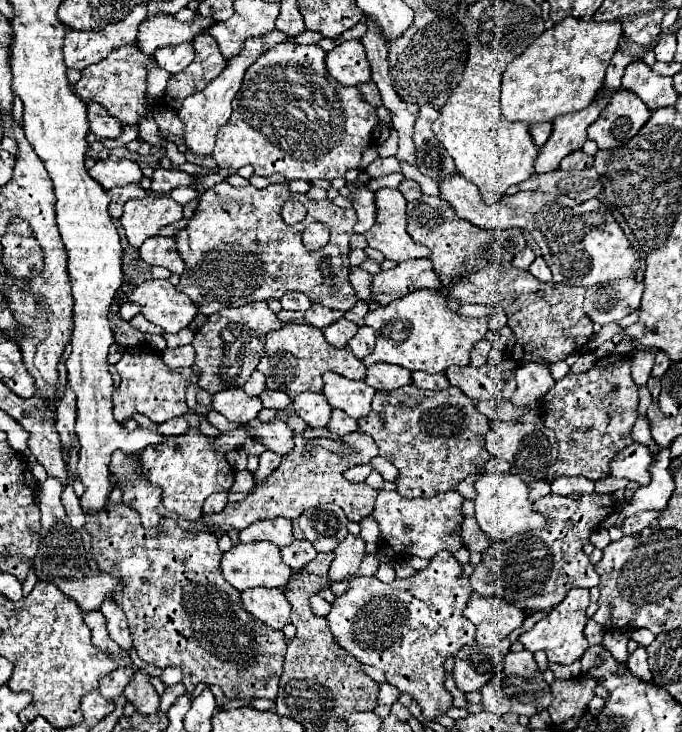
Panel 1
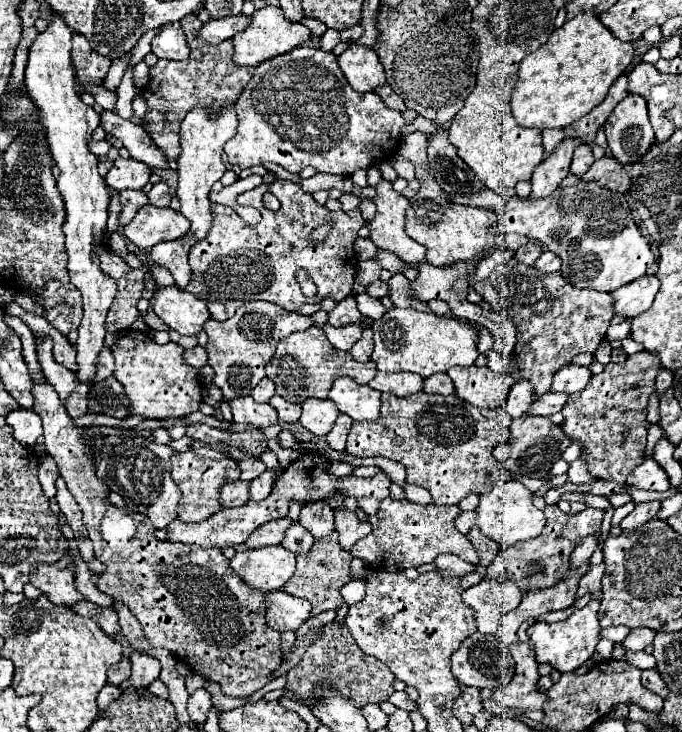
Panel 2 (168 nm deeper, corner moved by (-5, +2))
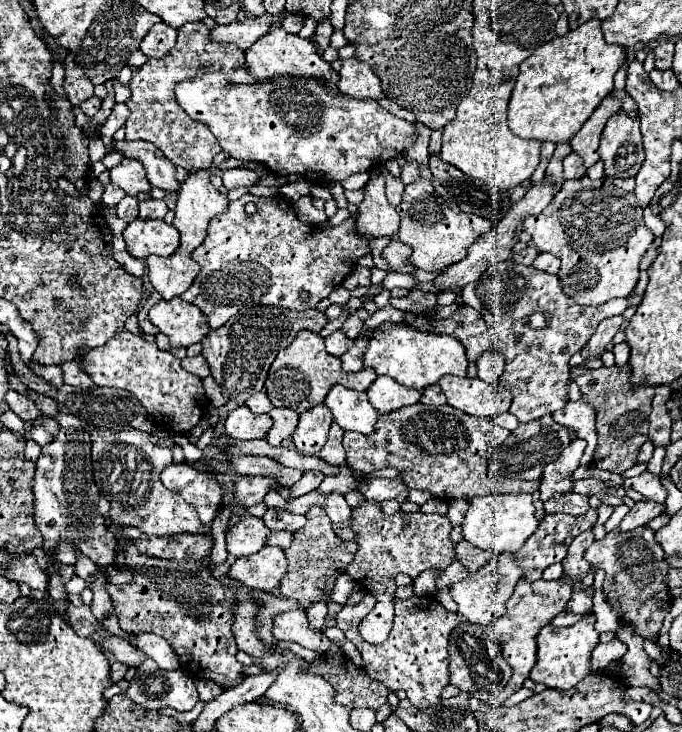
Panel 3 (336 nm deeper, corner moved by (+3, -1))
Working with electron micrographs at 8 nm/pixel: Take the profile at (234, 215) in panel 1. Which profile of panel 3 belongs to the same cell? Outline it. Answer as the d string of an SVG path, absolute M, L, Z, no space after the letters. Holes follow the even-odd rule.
M244 194L242 198L230 202L226 214L220 214L210 222L206 240L192 254L192 258L200 264L202 270L196 276L194 284L182 294L182 298L190 304L196 304L208 316L208 324L212 328L224 326L230 320L230 316L234 316L242 306L272 304L272 306L284 306L284 308L300 312L300 310L316 308L316 304L320 300L328 298L328 294L336 286L342 284L346 274L352 272L356 262L368 254L372 254L372 248L368 244L368 236L358 234L356 220L352 216L348 220L344 220L340 226L336 226L332 230L324 230L320 226L302 224L296 218L292 202L288 200L288 206L286 206L286 198L280 194L278 194L278 198L276 196L258 198L252 194ZM248 202L254 202L258 208L258 212L254 216L244 214L244 206ZM302 292L310 294L308 300L298 298Z

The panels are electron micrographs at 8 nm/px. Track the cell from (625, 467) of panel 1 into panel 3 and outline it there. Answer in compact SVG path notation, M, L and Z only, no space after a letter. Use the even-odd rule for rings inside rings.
M642 472L636 478L626 478L624 488L626 490L638 490L640 494L644 494L646 498L650 498L654 502L664 502L666 500L666 488L662 486L660 476L654 476L650 472Z

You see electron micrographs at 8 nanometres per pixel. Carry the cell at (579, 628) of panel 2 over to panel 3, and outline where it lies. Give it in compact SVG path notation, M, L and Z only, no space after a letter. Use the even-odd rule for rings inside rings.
M586 616L580 622L576 622L570 628L556 628L556 626L544 626L538 634L538 662L530 672L530 678L538 684L544 684L554 690L570 690L576 686L584 676L588 676L590 670L590 658L592 650L598 644L600 634L594 628L594 616Z

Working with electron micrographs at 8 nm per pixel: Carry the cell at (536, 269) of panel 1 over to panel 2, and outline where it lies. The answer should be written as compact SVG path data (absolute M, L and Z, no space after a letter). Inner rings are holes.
M544 251L542 255L540 255L540 259L536 261L536 269L538 271L544 271L544 273L556 273L556 271L560 271L560 265L562 265L562 261L560 261L560 257L556 257L554 253L550 253L550 251Z

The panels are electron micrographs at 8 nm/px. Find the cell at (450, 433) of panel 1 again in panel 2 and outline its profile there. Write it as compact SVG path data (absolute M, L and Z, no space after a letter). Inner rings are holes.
M424 391L408 397L382 395L382 409L376 421L354 423L348 433L346 451L356 457L386 457L398 461L406 467L408 483L420 485L430 491L432 503L436 505L456 505L468 493L486 493L494 485L510 479L510 473L500 467L494 457L494 447L508 437L510 415L504 407L500 409L480 409L472 407L458 395L428 395Z

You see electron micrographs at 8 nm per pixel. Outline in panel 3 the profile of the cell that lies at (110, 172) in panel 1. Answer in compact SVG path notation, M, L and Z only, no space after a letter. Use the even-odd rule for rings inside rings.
M124 158L116 168L110 170L112 184L122 188L126 194L140 194L140 192L150 192L152 184L146 178L146 170L138 160Z

